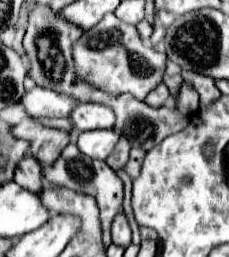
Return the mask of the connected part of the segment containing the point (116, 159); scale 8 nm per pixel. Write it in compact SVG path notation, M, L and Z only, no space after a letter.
M124 136L124 138L120 138L120 142L118 142L118 146L114 148L114 152L110 154L110 158L106 158L106 164L112 168L112 170L122 170L124 166L126 166L126 162L128 162L128 154L130 154L130 148L132 148L132 144L130 144L130 140Z

